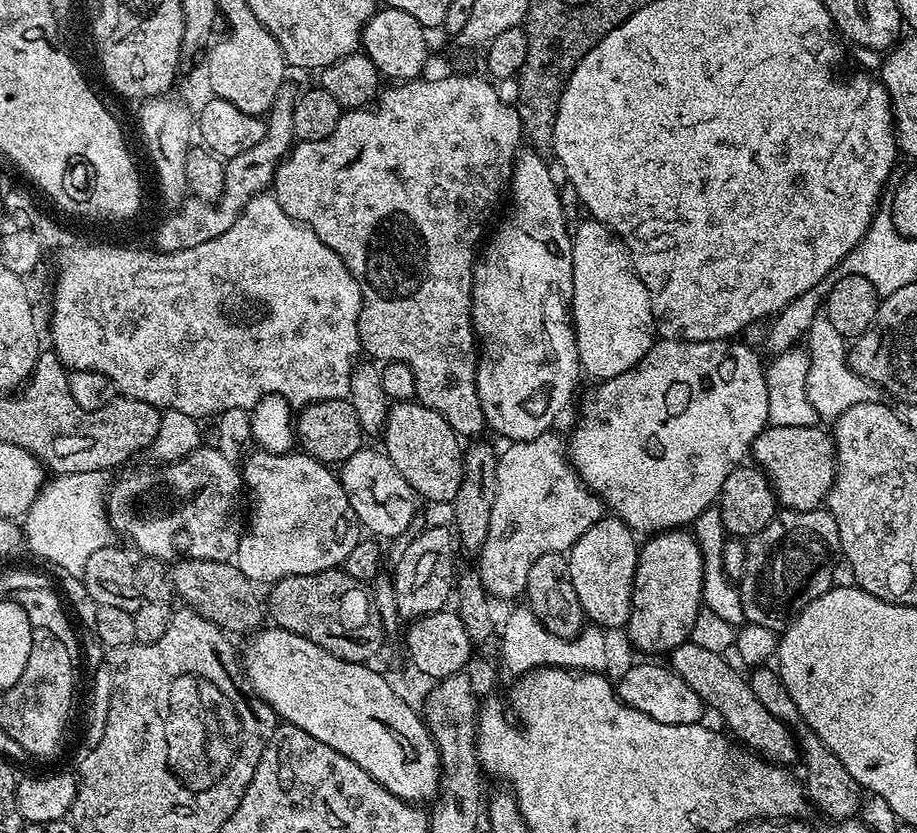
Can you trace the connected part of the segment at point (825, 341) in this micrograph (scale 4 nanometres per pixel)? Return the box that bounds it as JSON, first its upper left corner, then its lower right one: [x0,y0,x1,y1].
[806,314,877,421]

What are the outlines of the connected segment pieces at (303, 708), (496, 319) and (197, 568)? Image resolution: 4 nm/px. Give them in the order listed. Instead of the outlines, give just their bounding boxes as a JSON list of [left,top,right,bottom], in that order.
[[242,626,440,802],[472,150,582,442],[169,558,264,634]]

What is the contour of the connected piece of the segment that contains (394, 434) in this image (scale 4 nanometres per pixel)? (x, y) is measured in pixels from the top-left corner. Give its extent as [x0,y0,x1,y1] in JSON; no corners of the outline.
[382,399,464,505]

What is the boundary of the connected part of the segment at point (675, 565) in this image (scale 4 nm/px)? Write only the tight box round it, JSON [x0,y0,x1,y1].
[626,530,704,654]

